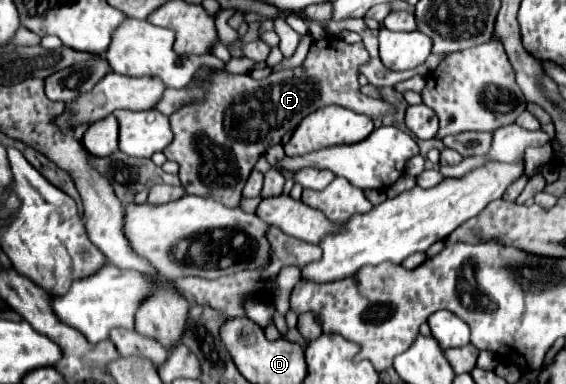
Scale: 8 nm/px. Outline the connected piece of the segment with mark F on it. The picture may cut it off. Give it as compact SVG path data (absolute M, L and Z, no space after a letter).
M326 36L322 40L316 40L310 46L310 52L302 66L294 70L272 72L268 78L262 78L262 80L254 80L250 74L232 74L228 70L212 70L202 82L202 88L206 88L204 100L186 104L170 116L174 140L164 150L164 156L180 164L178 176L188 194L212 196L214 200L226 206L238 206L244 182L250 170L254 168L254 164L258 162L258 156L262 156L270 146L278 144L284 134L296 130L296 126L318 108L336 104L336 106L344 106L348 110L366 114L370 118L396 114L394 104L388 104L384 100L374 100L360 92L360 82L358 82L360 66L368 62L370 62L370 56L364 44L346 44L340 36Z

